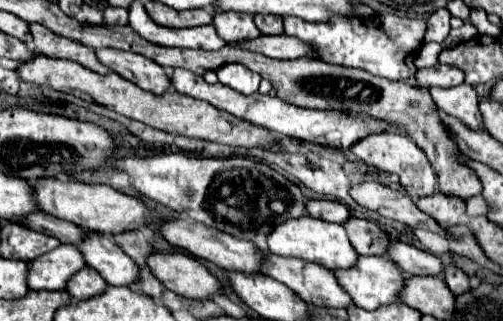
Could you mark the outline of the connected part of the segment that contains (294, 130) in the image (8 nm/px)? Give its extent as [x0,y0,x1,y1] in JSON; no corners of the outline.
[172,69,388,149]

